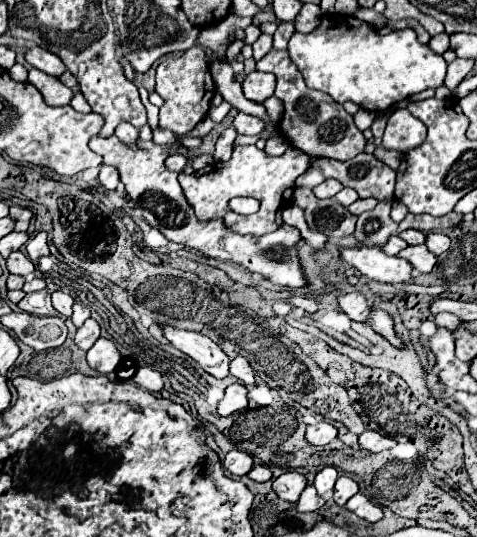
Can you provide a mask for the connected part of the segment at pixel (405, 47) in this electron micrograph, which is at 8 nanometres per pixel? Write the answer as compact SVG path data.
M322 16L322 24L312 34L296 32L292 36L288 44L288 52L310 88L330 94L340 104L354 102L360 108L370 112L388 110L392 104L406 100L412 94L418 94L428 88L438 88L444 84L444 78L446 78L444 58L432 52L428 44L420 44L412 28L394 30L380 36L370 24L354 16Z

